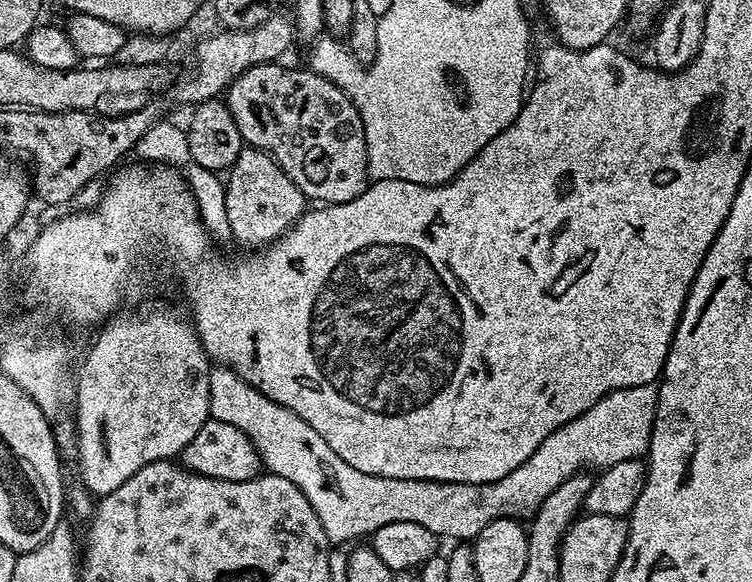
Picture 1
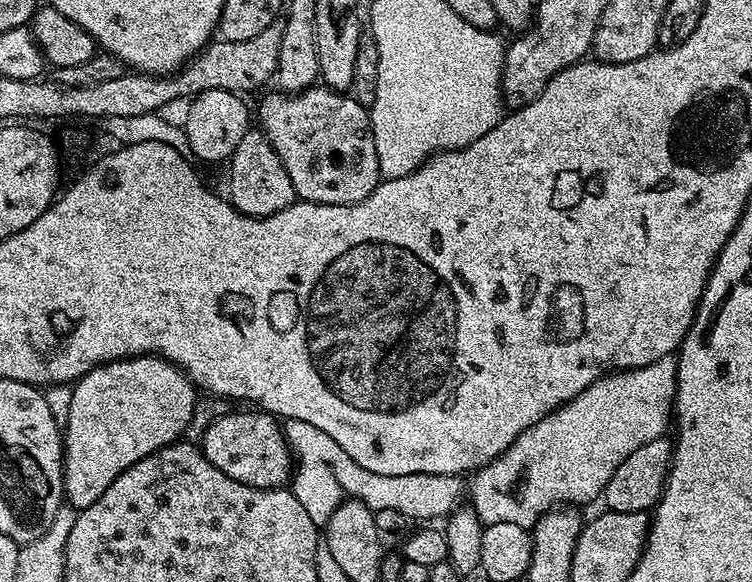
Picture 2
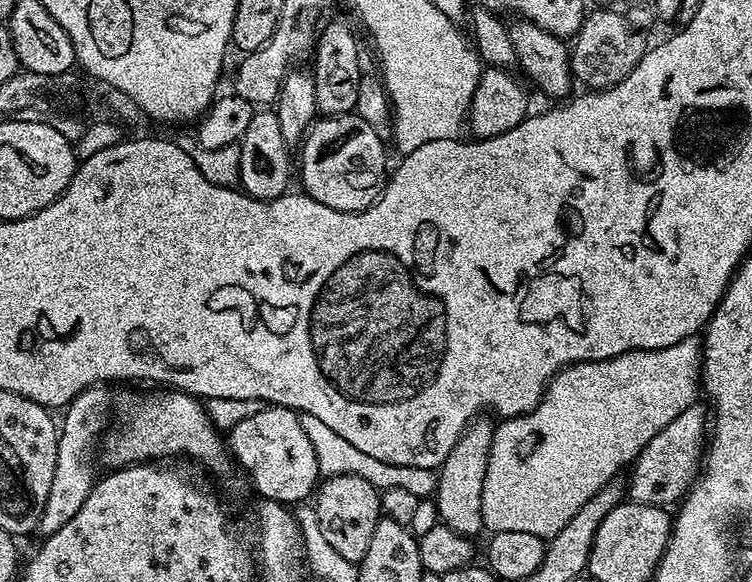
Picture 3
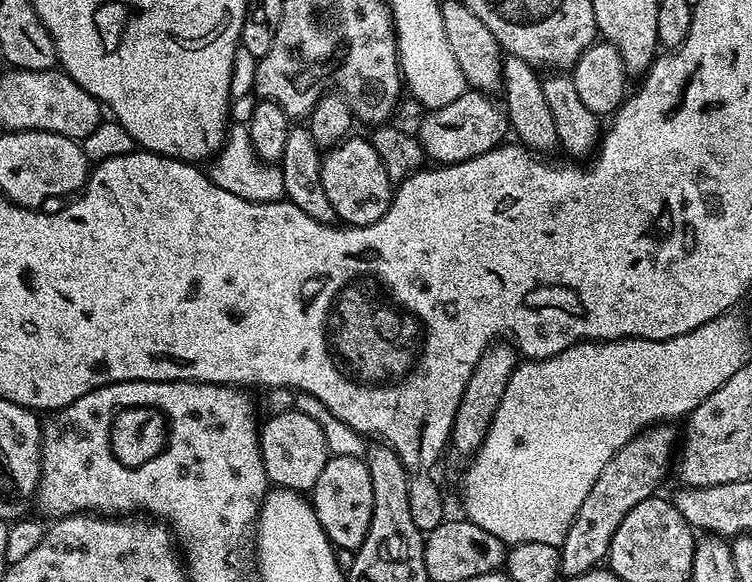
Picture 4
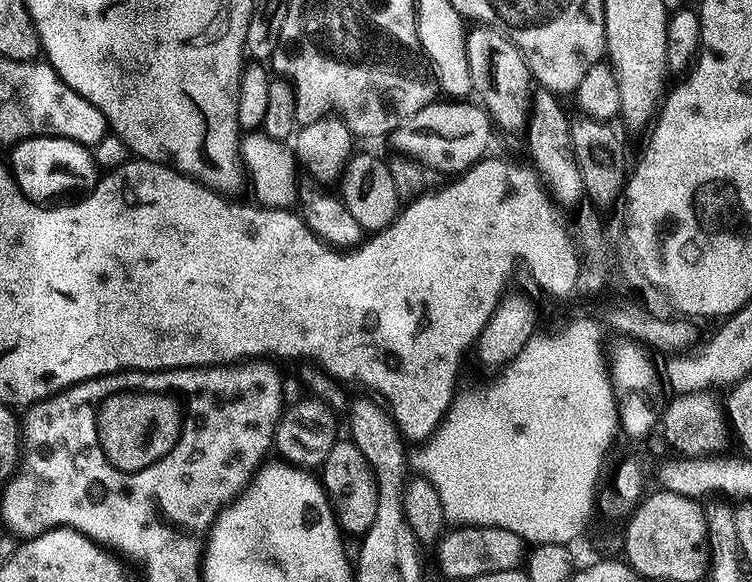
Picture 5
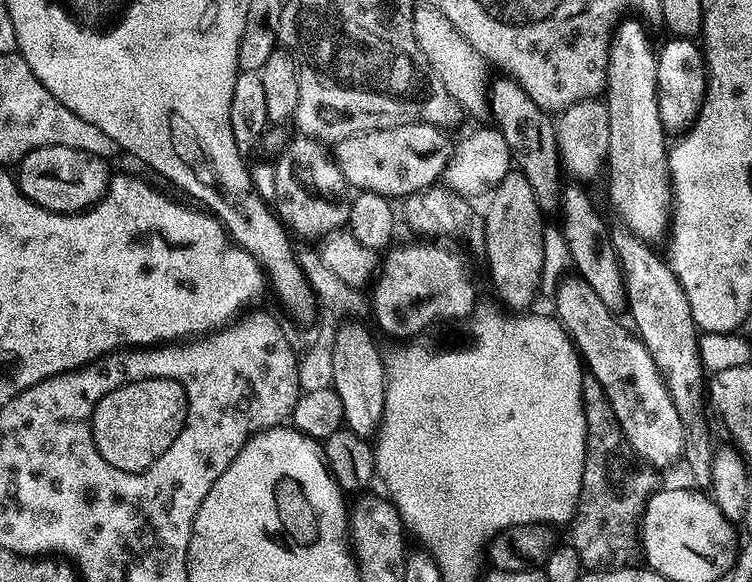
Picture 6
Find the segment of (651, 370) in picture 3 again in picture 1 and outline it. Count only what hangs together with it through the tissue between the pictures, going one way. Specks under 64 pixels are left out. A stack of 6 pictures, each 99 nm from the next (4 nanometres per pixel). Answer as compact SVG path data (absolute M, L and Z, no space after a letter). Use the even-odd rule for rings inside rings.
M647 384L646 386L630 386L626 390L614 390L606 394L586 414L566 422L518 470L506 474L493 484L437 484L435 480L400 480L397 481L396 487L391 491L390 498L394 500L393 519L396 522L418 522L418 526L426 526L438 538L444 536L453 536L453 541L468 542L471 541L491 520L498 520L501 516L519 517L519 512L531 513L540 505L540 501L546 498L566 478L570 478L575 472L581 470L603 470L614 466L618 462L627 460L641 459L647 453L652 437L652 427L656 417L656 384Z

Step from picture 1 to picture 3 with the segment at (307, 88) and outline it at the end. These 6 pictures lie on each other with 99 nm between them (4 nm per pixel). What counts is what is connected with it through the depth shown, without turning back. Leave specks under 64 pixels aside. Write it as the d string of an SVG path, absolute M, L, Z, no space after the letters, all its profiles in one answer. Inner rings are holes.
M355 114L347 116L324 116L317 119L308 129L299 145L298 180L304 183L303 191L310 198L322 202L322 206L330 206L339 212L364 212L370 205L380 199L384 193L384 185L388 183L390 163L384 153L385 141L380 140L373 127Z

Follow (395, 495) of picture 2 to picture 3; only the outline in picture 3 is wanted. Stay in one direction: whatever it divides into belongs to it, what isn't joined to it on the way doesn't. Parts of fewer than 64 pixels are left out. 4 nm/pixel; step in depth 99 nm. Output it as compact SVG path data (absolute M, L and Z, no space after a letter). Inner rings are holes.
M303 414L300 416L300 421L302 430L306 430L306 438L310 438L310 443L314 445L314 454L318 456L321 477L358 474L358 478L366 478L366 482L370 482L377 490L401 488L402 491L409 492L412 498L428 498L435 493L437 478L435 471L426 468L413 470L410 466L394 466L386 462L378 462L378 458L370 458L370 454L362 454L362 450L357 450L353 444L346 442L342 434L334 434L334 430L330 430L330 426L314 418L314 414Z

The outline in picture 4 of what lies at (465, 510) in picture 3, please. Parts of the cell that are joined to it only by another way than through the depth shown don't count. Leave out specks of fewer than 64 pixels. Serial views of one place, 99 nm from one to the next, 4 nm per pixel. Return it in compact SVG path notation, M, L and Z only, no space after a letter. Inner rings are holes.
M493 343L482 354L482 358L474 366L470 374L470 382L466 382L466 390L460 399L456 417L452 423L450 437L450 452L458 459L467 461L475 456L476 451L482 446L486 434L490 430L490 422L498 410L498 402L502 402L502 394L508 385L508 379L518 363L518 352L511 343Z

